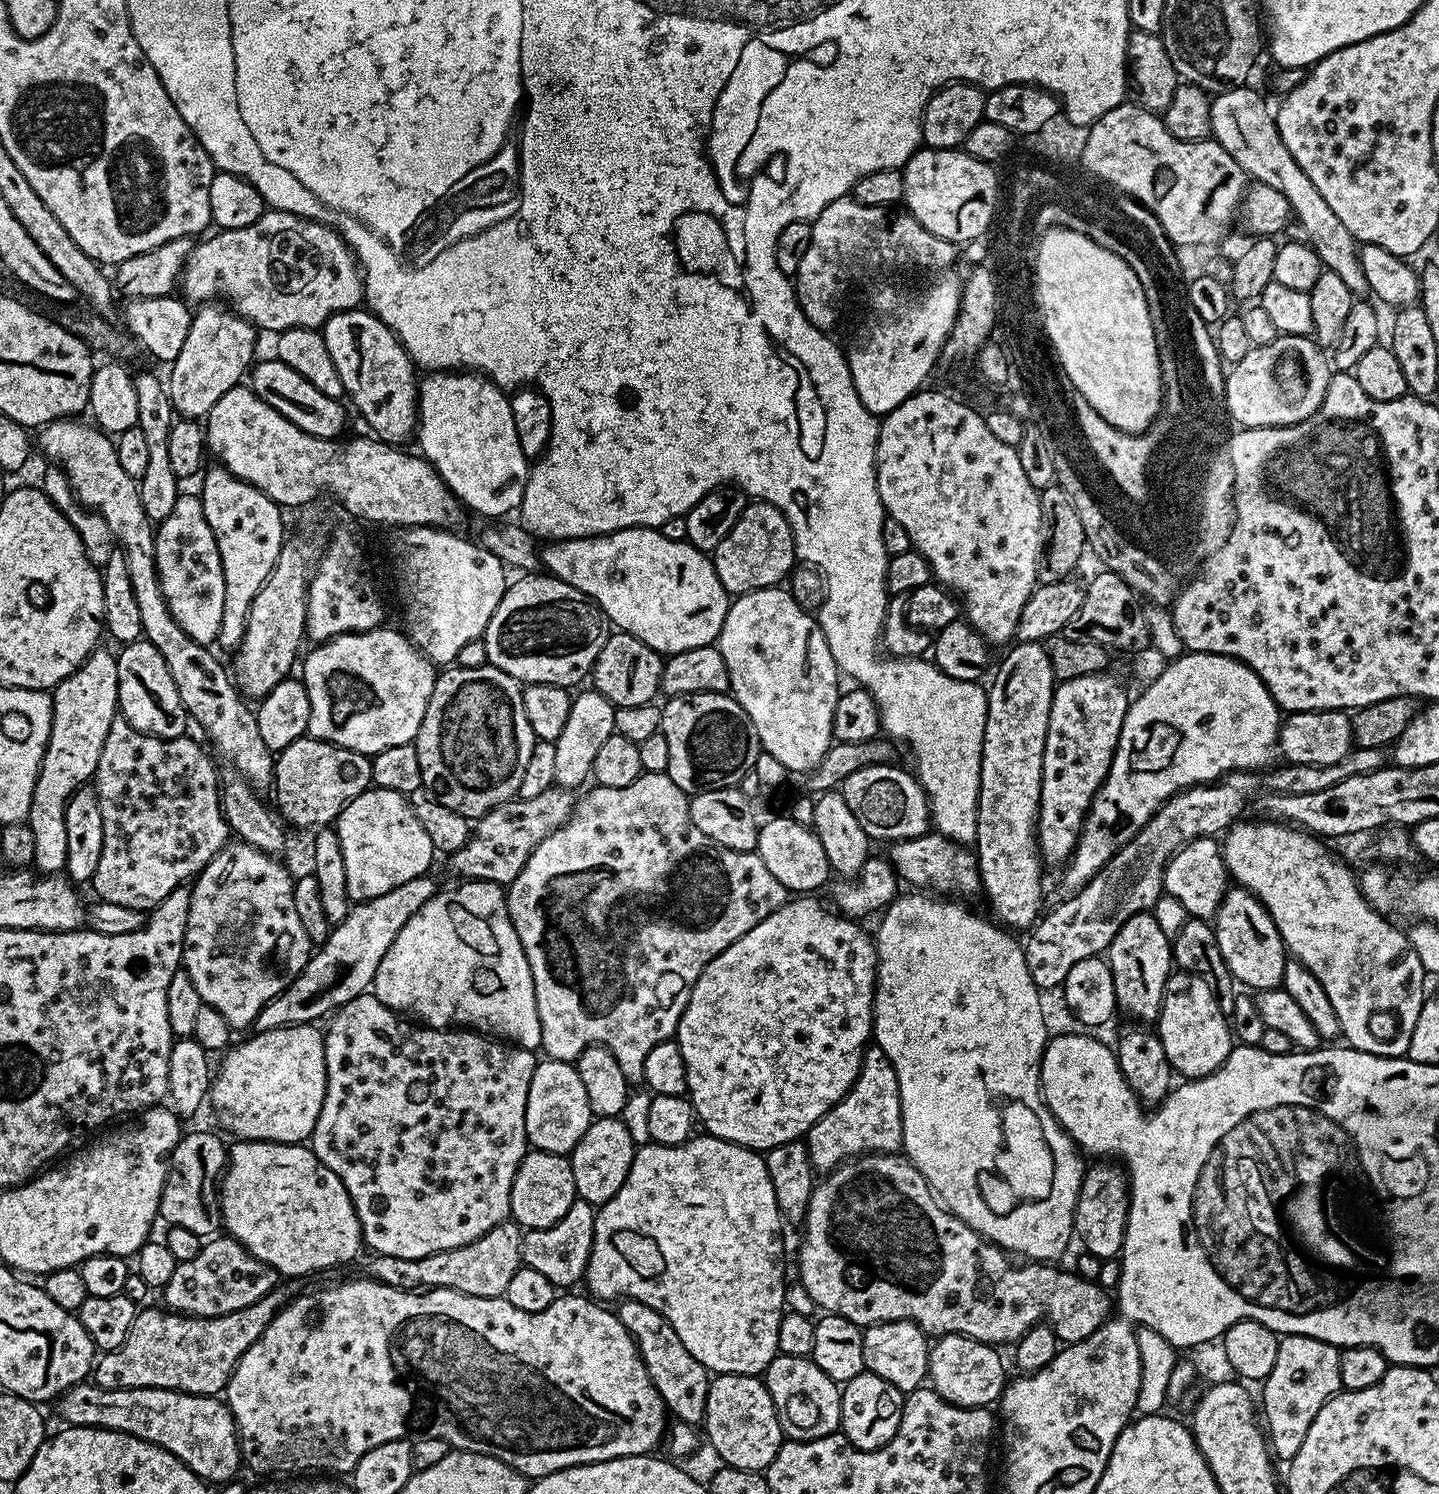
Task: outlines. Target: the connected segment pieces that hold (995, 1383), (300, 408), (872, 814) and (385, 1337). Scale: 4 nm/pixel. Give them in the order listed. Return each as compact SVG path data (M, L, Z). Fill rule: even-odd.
M950 1334L941 1336L931 1345L928 1353L928 1380L931 1388L949 1404L957 1404L960 1408L988 1408L999 1401L1004 1392L1006 1375L1004 1376L1004 1360L997 1349L990 1344L983 1344L969 1336Z
M269 358L259 364L260 361L251 369L250 387L254 394L258 394L258 398L262 398L262 402L266 402L266 406L274 406L278 414L294 422L294 426L298 426L306 434L323 440L336 440L339 437L339 432L348 420L340 400L322 394L322 390L314 390L314 386L310 386L310 382L306 382L306 378L298 374L298 370L290 370L286 362Z
M891 763L868 764L862 770L854 770L842 785L846 806L854 810L854 818L862 822L862 830L866 830L873 841L912 840L925 835L930 828L928 795L924 793L924 787L911 771L892 767Z
M363 1278L364 1280L344 1280L341 1284L332 1284L329 1288L321 1290L317 1296L296 1296L287 1301L281 1308L279 1314L270 1322L270 1326L266 1326L266 1330L262 1334L262 1338L258 1338L258 1342L254 1342L254 1346L250 1346L250 1350L246 1350L246 1354L242 1354L242 1358L238 1358L238 1362L234 1366L234 1370L228 1379L228 1387L226 1389L226 1403L228 1409L232 1411L232 1417L236 1423L236 1433L238 1434L238 1442L240 1443L241 1461L252 1472L264 1476L260 1478L300 1478L305 1474L336 1474L332 1472L344 1472L350 1474L358 1466L358 1458L362 1458L362 1454L366 1454L366 1450L374 1450L374 1446L382 1446L382 1442L394 1442L395 1440L407 1440L417 1436L429 1436L430 1438L442 1438L442 1442L446 1442L449 1449L459 1450L461 1452L477 1452L478 1454L486 1454L498 1458L502 1462L506 1462L514 1470L518 1470L523 1476L529 1478L539 1478L541 1476L549 1476L558 1470L566 1470L574 1466L582 1466L583 1464L597 1464L598 1462L606 1462L613 1460L619 1456L647 1456L657 1451L656 1447L661 1447L662 1441L665 1439L666 1433L670 1428L670 1413L665 1408L662 1398L658 1394L658 1390L654 1386L654 1382L650 1382L650 1374L646 1370L646 1366L640 1357L640 1351L636 1348L635 1338L633 1338L619 1321L617 1313L611 1307L605 1306L603 1303L597 1302L595 1299L584 1296L568 1296L572 1294L560 1294L560 1297L549 1299L545 1308L537 1312L527 1312L526 1310L518 1310L507 1298L495 1296L494 1298L478 1298L470 1294L462 1294L458 1290L450 1290L449 1288L429 1288L427 1290L405 1290L395 1288L394 1286L386 1286L381 1280L373 1280L371 1278Z

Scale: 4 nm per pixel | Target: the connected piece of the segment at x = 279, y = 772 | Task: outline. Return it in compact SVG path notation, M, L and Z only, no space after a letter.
M305 734L275 757L274 776L278 788L280 784L283 815L289 821L292 819L296 824L328 826L340 817L340 811L351 800L368 791L372 784L372 762L361 752L325 740L314 740Z

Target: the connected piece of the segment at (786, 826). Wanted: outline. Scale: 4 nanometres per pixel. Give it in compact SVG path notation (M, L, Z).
M791 815L776 816L773 820L765 819L760 826L760 843L758 851L762 862L766 862L770 874L782 882L782 886L792 894L812 894L830 877L826 850L822 850L822 842L818 842L812 828L794 822Z

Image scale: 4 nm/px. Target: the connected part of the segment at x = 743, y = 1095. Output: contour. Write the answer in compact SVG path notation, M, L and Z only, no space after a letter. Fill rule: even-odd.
M792 898L783 904L774 914L770 914L758 926L754 926L742 938L738 938L718 958L714 958L702 970L690 1002L680 1019L680 1025L674 1037L682 1050L686 1062L687 1097L692 1101L692 1111L709 1136L729 1140L743 1148L767 1150L782 1146L782 1142L807 1137L810 1126L826 1114L854 1086L860 1073L860 1063L865 1048L869 1047L872 1035L872 1003L876 993L876 941L859 928L855 919L833 910L827 903L819 904L816 898Z

